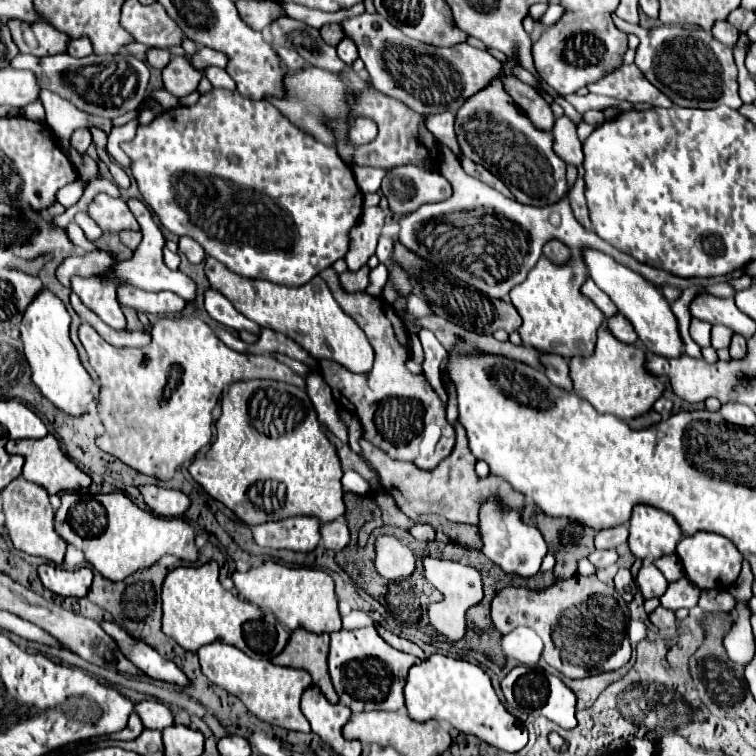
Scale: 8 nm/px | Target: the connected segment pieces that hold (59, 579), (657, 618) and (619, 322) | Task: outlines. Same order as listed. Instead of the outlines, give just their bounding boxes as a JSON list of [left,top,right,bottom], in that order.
[[38,565,92,597],[650,607,676,629],[608,315,638,343]]

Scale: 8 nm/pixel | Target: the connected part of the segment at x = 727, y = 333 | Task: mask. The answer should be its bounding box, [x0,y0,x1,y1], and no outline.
[712,325,734,349]

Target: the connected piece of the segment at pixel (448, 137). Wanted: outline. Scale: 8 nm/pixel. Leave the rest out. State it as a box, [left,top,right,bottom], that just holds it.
[424,111,460,155]

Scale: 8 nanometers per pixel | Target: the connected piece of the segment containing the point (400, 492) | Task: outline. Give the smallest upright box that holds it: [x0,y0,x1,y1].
[360,421,526,525]

